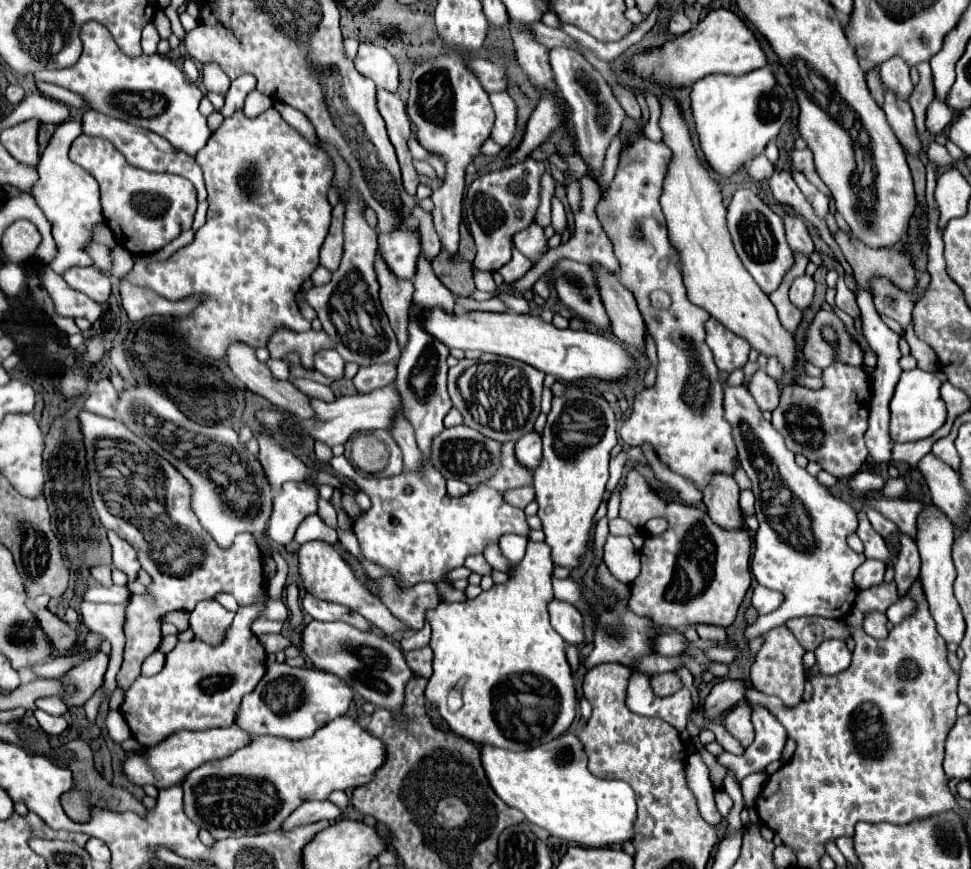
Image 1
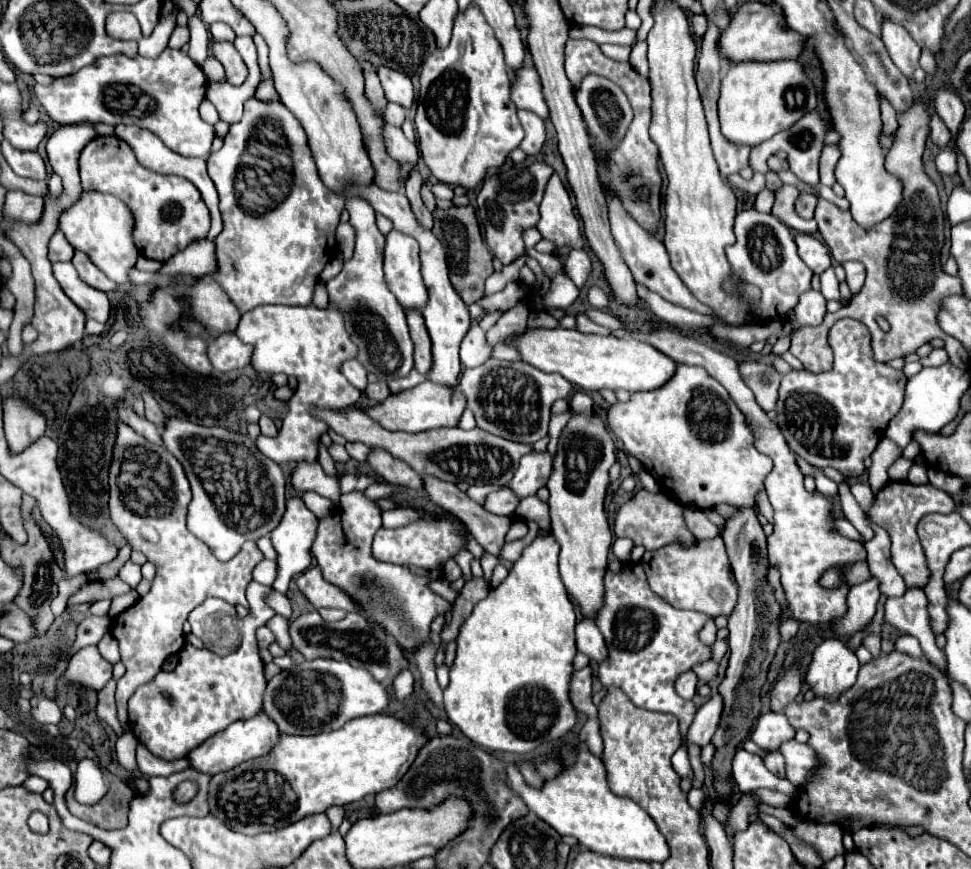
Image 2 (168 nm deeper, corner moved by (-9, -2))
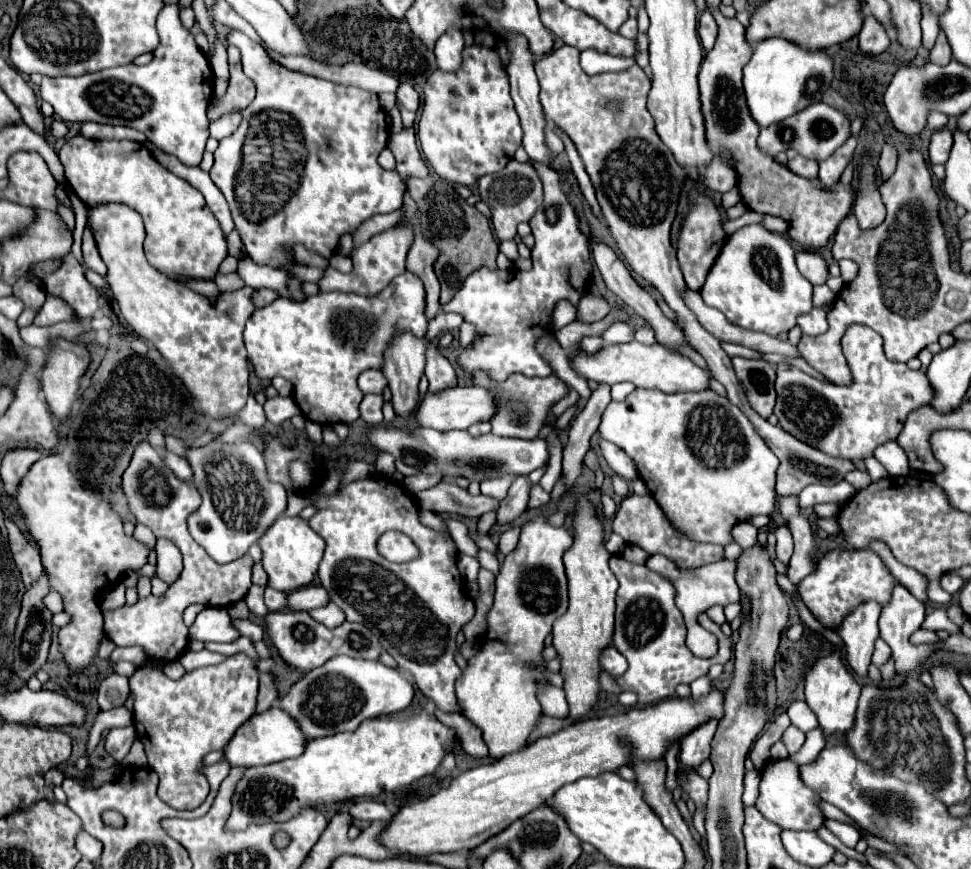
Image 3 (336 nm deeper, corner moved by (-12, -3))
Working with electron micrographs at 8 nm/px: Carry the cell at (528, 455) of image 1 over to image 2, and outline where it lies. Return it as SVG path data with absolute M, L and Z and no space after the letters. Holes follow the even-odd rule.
M532 453L520 459L520 467L508 487L516 493L516 497L524 499L530 495L536 495L540 487L548 483L548 477L552 473L552 457L550 453Z

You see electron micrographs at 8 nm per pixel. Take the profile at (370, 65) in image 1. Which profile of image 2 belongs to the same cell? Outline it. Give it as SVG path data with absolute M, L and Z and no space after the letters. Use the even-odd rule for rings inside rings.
M380 67L378 77L382 81L386 99L402 105L404 109L410 109L410 105L414 101L414 91L412 91L410 77L402 71L394 71L394 69L388 69L388 67Z

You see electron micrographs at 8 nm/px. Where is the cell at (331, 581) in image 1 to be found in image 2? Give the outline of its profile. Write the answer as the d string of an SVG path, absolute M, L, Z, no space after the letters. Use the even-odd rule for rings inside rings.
M310 567L304 575L298 575L296 585L316 609L322 609L322 607L344 609L346 613L352 613L356 609L352 607L352 599L348 599L348 595L344 595L342 591L336 591L332 583L324 583L318 567Z

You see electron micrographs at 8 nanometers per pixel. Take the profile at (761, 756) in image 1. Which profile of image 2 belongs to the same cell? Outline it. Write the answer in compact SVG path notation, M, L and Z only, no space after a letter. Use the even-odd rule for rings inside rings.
M798 741L784 743L780 753L786 759L786 777L796 787L802 787L808 781L808 775L820 767L820 759L810 745L802 745Z

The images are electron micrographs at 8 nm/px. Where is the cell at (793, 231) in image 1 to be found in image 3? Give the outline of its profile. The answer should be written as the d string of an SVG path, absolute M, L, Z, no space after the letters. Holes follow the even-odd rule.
M801 250L797 252L797 268L811 284L823 284L829 278L829 268L821 252Z

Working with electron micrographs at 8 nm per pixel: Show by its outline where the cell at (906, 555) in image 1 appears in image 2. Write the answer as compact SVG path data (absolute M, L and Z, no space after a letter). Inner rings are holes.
M906 591L904 597L886 601L886 621L906 635L920 641L924 657L938 669L946 671L946 655L936 645L936 633L928 617L928 599L924 591Z

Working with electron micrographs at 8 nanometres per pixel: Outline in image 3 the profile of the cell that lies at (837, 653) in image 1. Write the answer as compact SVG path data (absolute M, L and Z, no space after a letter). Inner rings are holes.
M841 654L823 656L811 666L811 670L805 676L805 702L817 714L819 726L823 728L827 740L831 738L831 734L847 732L853 726L859 692L861 692L861 686L857 684L853 672L845 666Z

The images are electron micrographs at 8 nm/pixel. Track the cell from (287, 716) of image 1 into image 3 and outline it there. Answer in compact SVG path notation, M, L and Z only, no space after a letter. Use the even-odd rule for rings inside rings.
M335 656L327 660L323 666L305 672L291 688L289 692L279 700L279 708L287 710L287 714L299 724L301 732L307 738L321 738L321 736L331 736L339 732L353 732L363 720L375 718L381 714L391 714L407 708L413 700L413 684L401 678L399 670L387 668L381 662L369 662L369 660L357 660L349 656Z

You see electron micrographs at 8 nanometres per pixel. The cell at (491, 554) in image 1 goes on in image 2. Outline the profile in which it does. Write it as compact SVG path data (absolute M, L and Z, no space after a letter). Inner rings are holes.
M424 477L424 489L426 489L426 493L430 495L430 499L432 499L436 505L440 505L440 507L442 507L444 511L448 511L448 513L454 513L454 515L468 527L468 531L474 535L474 539L476 539L486 551L490 551L492 555L498 555L498 551L500 551L502 545L504 545L504 535L508 533L510 525L512 525L514 521L518 521L518 517L514 517L514 515L512 515L512 517L498 517L498 515L492 515L492 513L484 511L482 505L478 505L476 501L472 501L472 499L470 499L464 491L460 491L454 483Z

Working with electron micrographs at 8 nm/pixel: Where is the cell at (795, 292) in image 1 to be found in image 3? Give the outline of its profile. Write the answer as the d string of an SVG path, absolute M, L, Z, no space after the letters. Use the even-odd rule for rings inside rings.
M813 308L811 312L799 316L797 326L801 328L803 334L819 336L819 334L823 334L827 330L827 316L825 316L823 308Z

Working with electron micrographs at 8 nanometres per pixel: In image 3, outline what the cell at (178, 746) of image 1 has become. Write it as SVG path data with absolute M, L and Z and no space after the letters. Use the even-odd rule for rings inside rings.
M271 706L269 710L255 714L253 718L249 718L245 724L237 728L227 748L223 748L223 762L227 762L231 768L233 766L243 766L243 768L265 766L279 760L287 760L287 758L297 758L303 752L305 742L307 738L301 734L297 722L291 720L287 712L279 710L277 706Z

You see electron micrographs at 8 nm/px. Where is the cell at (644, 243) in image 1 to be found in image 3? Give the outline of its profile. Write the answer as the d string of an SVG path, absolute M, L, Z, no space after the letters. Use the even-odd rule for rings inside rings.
M635 388L623 402L611 402L601 416L601 438L617 444L637 464L641 480L653 498L665 510L675 528L697 542L725 546L731 542L731 528L747 522L755 514L771 514L775 510L775 472L779 460L755 432L753 424L727 398L713 390L663 394L659 390Z

